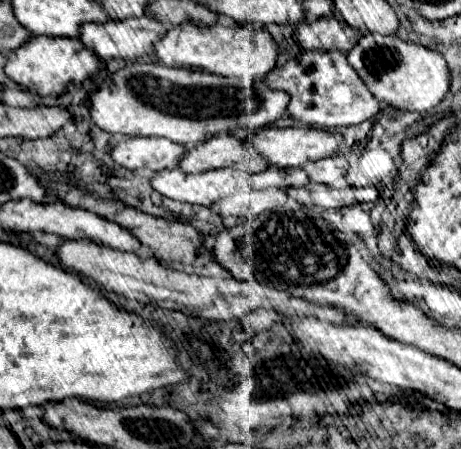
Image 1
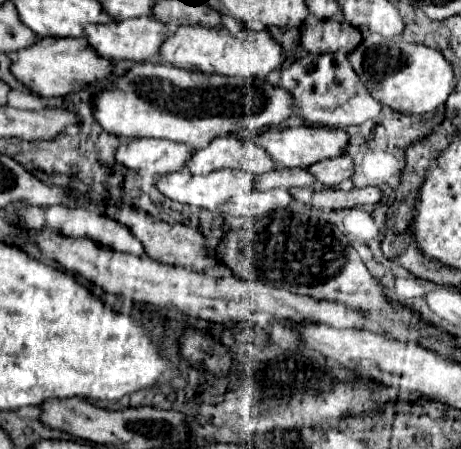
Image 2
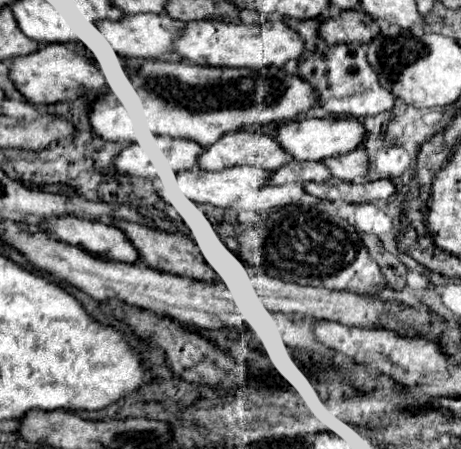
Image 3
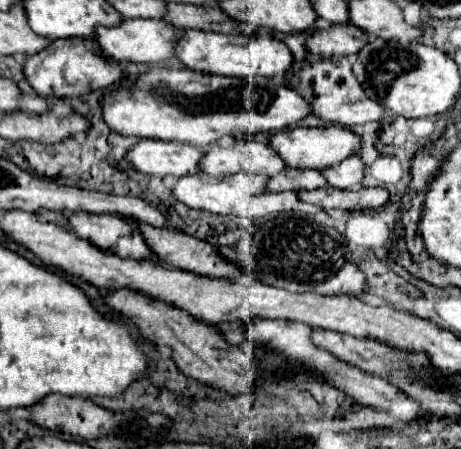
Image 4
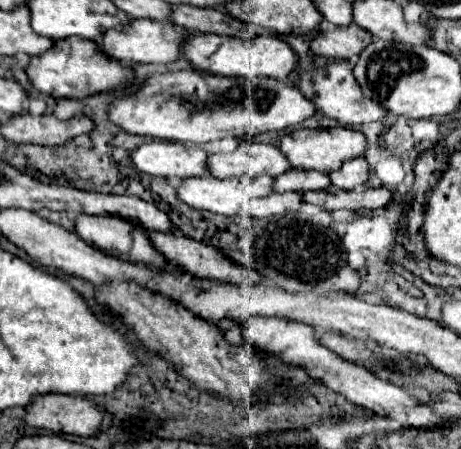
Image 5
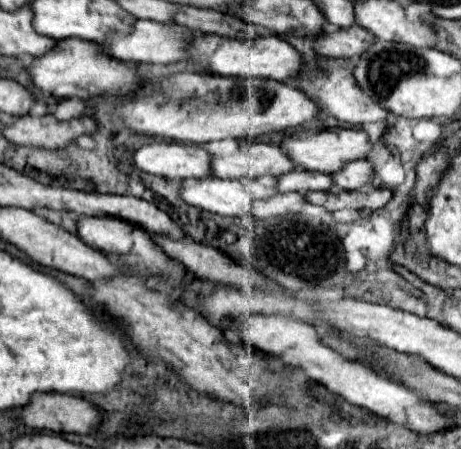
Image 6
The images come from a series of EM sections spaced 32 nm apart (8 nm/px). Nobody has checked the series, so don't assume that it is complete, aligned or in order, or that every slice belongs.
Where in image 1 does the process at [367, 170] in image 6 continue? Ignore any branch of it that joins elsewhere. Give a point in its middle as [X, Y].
[328, 171]

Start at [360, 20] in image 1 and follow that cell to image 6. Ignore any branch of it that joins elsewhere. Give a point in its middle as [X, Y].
[389, 21]

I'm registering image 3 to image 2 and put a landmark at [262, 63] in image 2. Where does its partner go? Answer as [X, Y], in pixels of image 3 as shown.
[276, 53]

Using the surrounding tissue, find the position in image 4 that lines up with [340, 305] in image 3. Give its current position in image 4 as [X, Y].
[331, 312]

